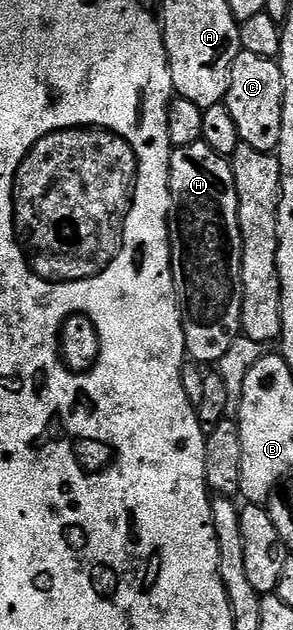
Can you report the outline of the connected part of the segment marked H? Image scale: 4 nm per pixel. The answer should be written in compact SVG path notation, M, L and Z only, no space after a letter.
M202 141L182 145L172 152L168 187L172 190L173 201L172 212L168 214L168 240L172 250L176 298L180 300L180 310L184 313L184 350L187 358L197 364L216 365L225 356L226 349L242 335L242 233L231 162L225 156L214 153L214 149Z

